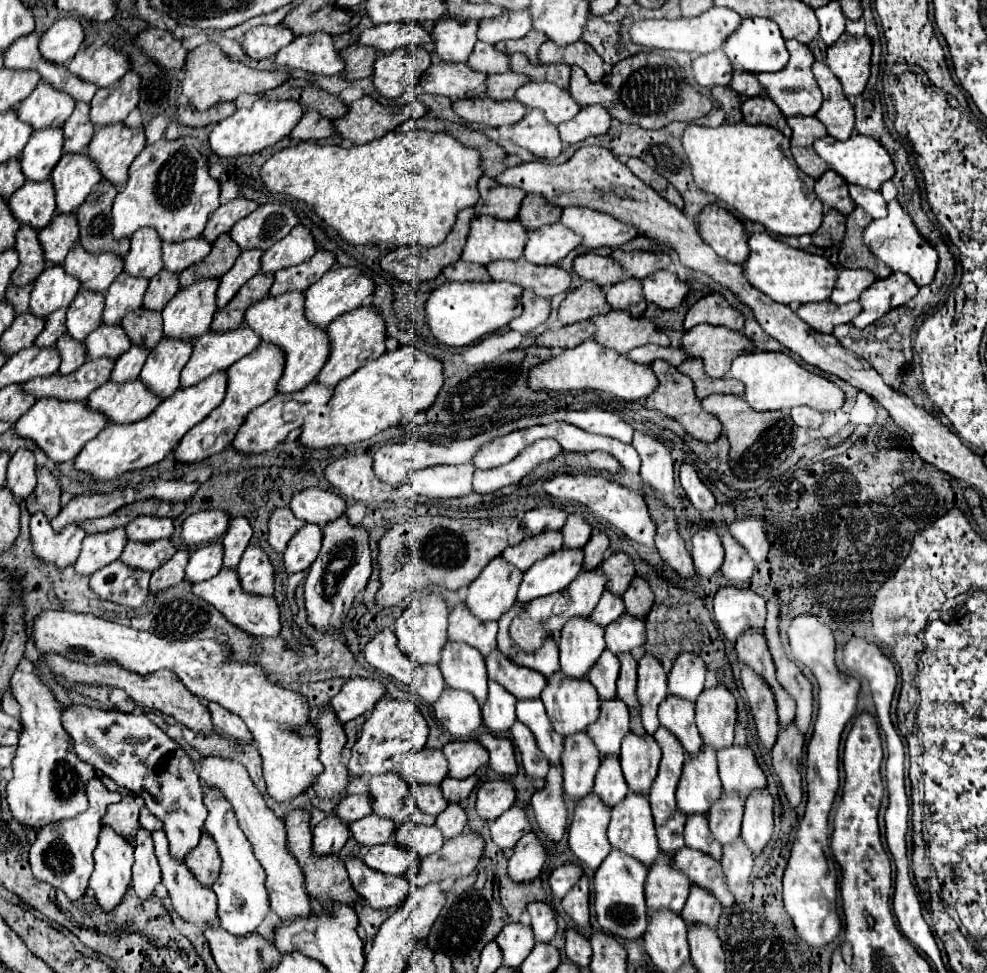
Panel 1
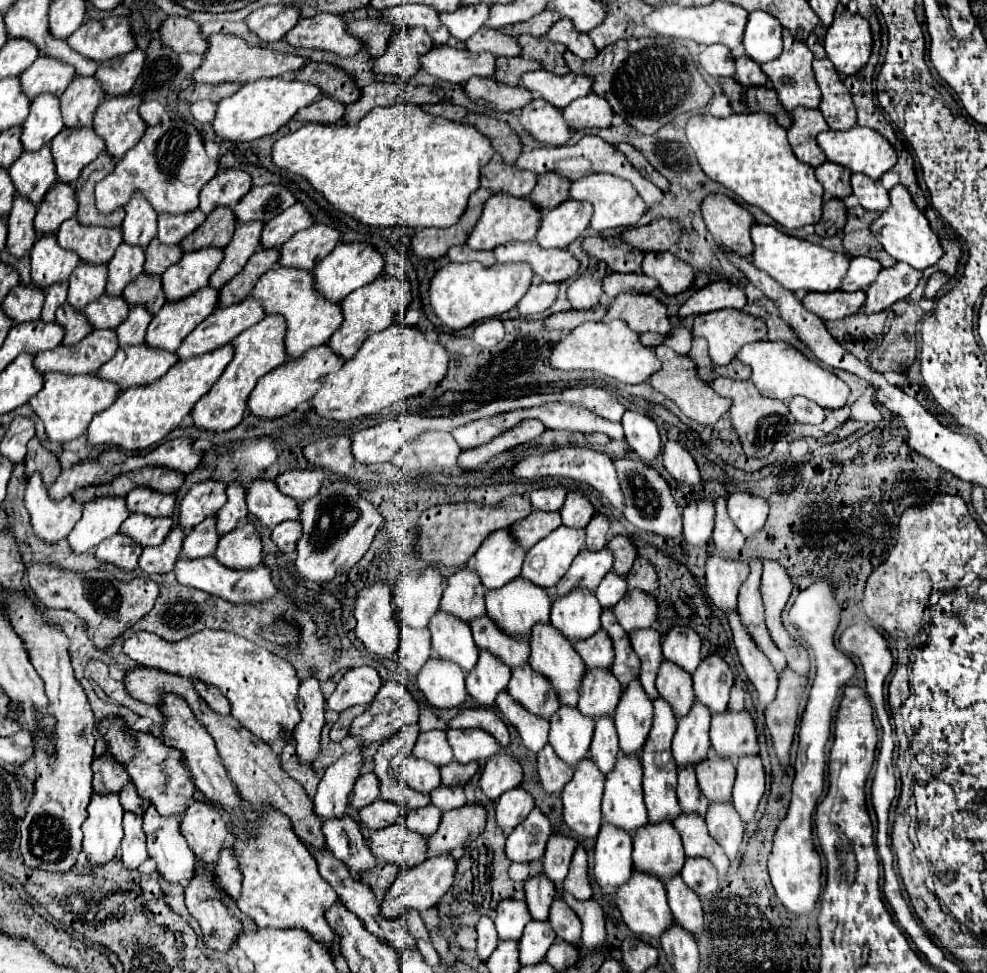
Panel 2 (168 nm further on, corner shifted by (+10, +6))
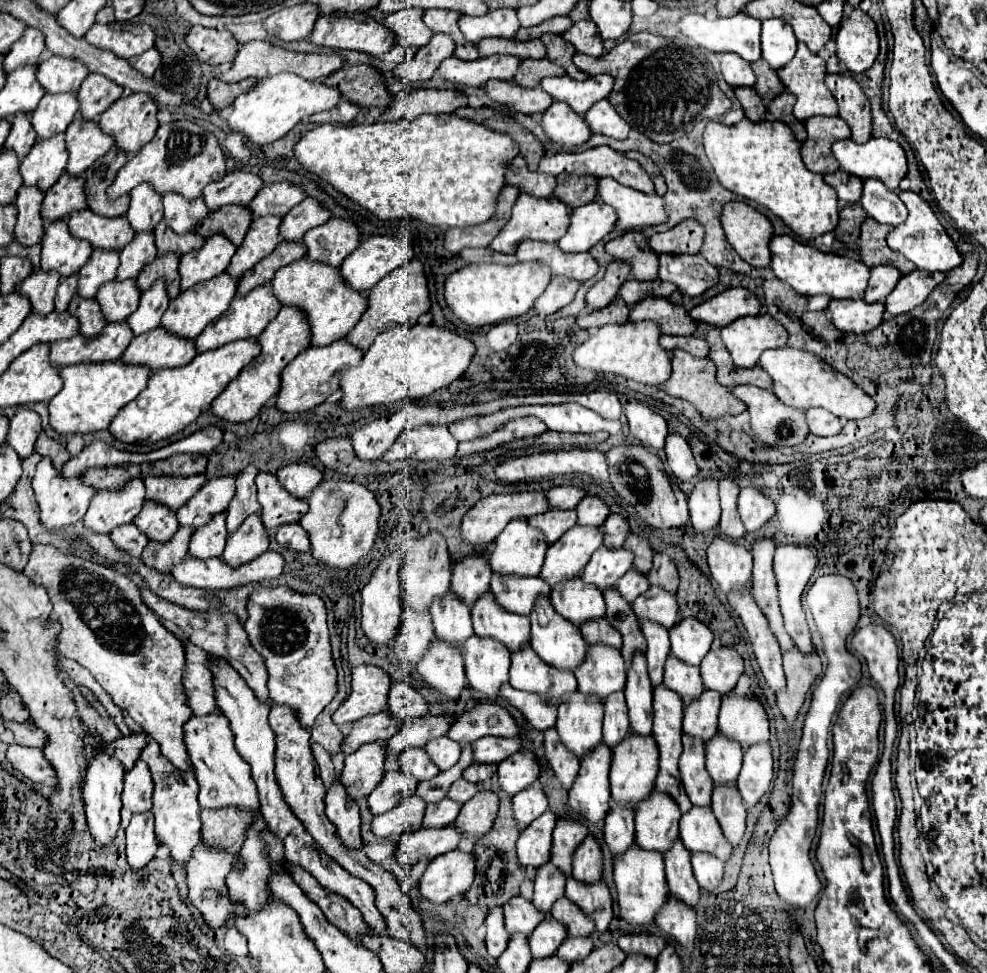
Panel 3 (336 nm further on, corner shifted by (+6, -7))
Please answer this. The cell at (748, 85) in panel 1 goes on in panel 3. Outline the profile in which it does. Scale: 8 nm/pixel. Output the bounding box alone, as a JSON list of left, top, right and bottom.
[751,59,785,101]

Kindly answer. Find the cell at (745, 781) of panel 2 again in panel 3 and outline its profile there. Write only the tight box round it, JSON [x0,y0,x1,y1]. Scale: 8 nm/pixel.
[737,743,773,807]

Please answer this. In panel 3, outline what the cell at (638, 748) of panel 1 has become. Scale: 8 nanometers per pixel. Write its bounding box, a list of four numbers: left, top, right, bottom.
[625,655,653,735]

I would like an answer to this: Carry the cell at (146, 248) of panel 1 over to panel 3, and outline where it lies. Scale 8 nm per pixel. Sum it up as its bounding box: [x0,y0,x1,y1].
[127,183,163,231]

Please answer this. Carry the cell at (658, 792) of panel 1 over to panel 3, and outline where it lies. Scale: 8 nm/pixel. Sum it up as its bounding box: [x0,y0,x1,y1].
[653,683,693,813]

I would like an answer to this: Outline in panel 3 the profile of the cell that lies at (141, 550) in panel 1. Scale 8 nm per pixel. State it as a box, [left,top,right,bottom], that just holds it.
[133,501,179,541]

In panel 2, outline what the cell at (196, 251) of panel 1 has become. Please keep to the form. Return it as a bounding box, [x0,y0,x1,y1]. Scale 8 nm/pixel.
[157,210,205,246]

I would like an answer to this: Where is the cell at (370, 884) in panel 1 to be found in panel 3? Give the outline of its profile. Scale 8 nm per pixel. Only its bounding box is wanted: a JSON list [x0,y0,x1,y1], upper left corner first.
[325,777,361,849]

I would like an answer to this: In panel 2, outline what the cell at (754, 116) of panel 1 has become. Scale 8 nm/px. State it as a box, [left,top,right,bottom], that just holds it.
[745,86,791,128]

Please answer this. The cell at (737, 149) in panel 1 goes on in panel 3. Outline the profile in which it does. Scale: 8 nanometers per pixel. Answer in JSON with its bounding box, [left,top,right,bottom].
[703,117,837,241]

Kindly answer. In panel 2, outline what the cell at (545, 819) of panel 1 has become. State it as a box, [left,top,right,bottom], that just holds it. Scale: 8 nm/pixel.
[537,744,573,792]

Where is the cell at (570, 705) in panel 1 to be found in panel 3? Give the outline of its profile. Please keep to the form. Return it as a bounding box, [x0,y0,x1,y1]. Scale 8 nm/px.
[529,597,587,671]

